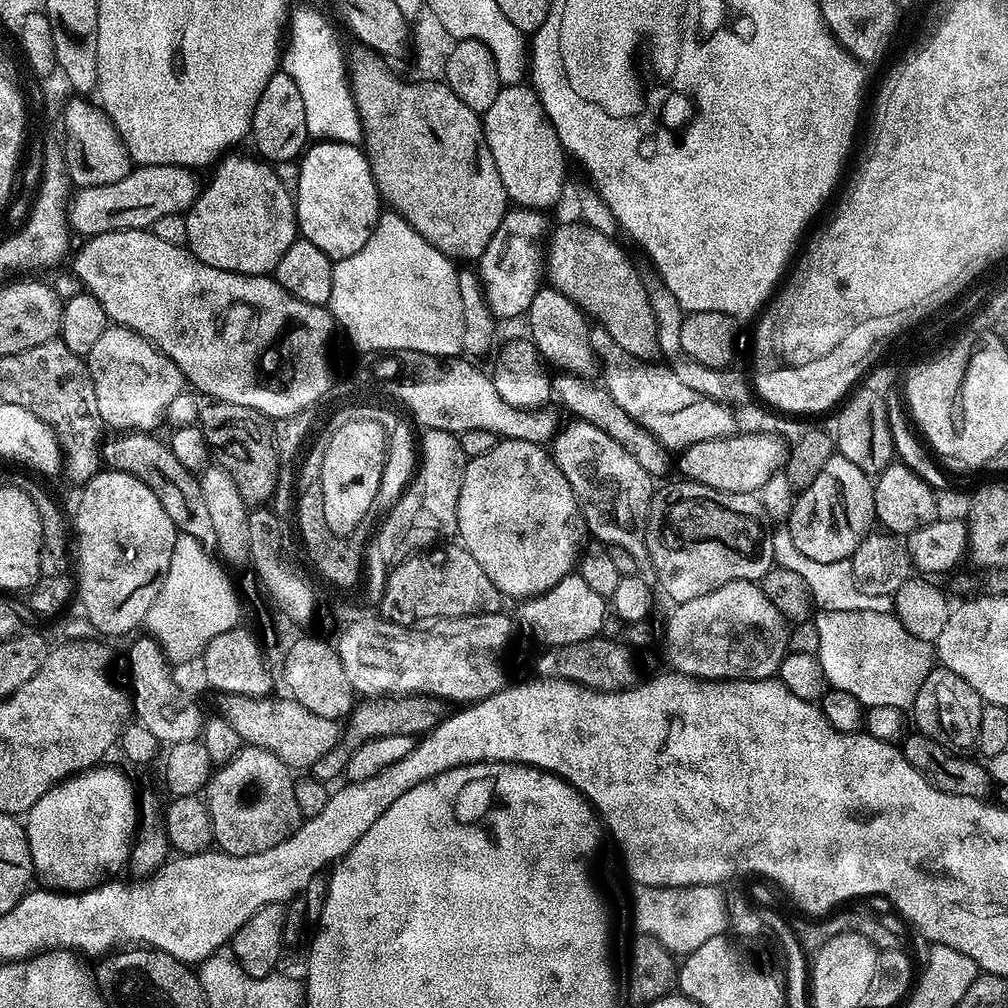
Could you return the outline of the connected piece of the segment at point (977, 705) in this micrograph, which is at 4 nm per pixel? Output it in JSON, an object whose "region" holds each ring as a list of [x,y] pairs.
{"region":[[[936,666],[922,682],[910,712],[911,715],[916,715],[915,727],[925,736],[941,744],[943,748],[964,754],[969,751],[967,748],[975,749],[978,745],[978,722],[982,722],[984,706],[984,701],[974,690],[974,686],[970,686],[970,682],[958,678],[954,670]]]}

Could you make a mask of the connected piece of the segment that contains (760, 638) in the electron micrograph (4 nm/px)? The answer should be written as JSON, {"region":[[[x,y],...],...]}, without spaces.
{"region":[[[735,580],[726,582],[726,586],[718,586],[718,590],[710,590],[710,594],[702,594],[702,598],[690,598],[690,602],[682,602],[673,607],[668,621],[664,624],[664,652],[668,655],[671,671],[679,672],[682,676],[693,676],[696,680],[767,680],[775,677],[780,671],[782,658],[789,652],[788,634],[790,625],[777,608],[770,603],[770,598],[760,589],[759,583],[754,580]]]}

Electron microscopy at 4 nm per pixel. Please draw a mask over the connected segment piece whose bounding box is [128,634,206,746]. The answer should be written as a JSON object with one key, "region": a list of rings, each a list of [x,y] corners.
{"region":[[[137,635],[137,640],[128,648],[128,676],[132,679],[130,708],[135,719],[146,726],[146,730],[150,730],[150,734],[154,734],[154,738],[158,738],[164,746],[197,739],[204,726],[205,713],[200,713],[199,706],[180,689],[179,682],[172,677],[173,669],[159,641],[151,635],[143,635]]]}

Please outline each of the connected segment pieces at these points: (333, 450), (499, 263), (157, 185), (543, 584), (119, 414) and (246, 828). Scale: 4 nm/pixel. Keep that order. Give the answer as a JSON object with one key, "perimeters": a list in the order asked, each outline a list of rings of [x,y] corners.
{"perimeters":[[[[350,426],[344,428],[341,436],[336,436],[335,442],[328,440],[326,458],[322,461],[322,506],[326,510],[326,526],[336,536],[351,537],[351,532],[368,516],[371,508],[377,507],[376,495],[382,482],[384,458],[388,455],[388,438],[382,438],[374,426]]],[[[509,207],[498,230],[490,238],[490,246],[486,246],[480,255],[478,271],[484,283],[484,293],[493,316],[501,321],[523,317],[545,279],[546,241],[550,236],[550,227],[544,216],[547,215],[539,208]]],[[[142,164],[133,167],[126,178],[118,178],[118,182],[79,189],[68,205],[69,229],[75,235],[77,232],[80,238],[91,238],[127,228],[151,229],[152,224],[165,214],[187,213],[200,195],[201,185],[196,184],[196,176],[193,169],[182,166]]],[[[500,438],[492,450],[486,454],[469,459],[466,470],[462,474],[462,490],[458,494],[458,540],[464,549],[486,570],[486,578],[498,586],[498,590],[505,597],[520,596],[519,598],[531,598],[540,596],[546,590],[558,586],[562,578],[573,575],[578,564],[578,557],[582,551],[582,545],[586,540],[586,529],[584,526],[584,515],[580,512],[578,502],[574,498],[574,490],[570,482],[566,482],[566,474],[558,470],[556,459],[552,457],[551,451],[545,445],[526,442],[525,440],[506,440]]],[[[110,326],[102,330],[102,335],[99,336],[94,350],[90,350],[86,363],[90,370],[90,378],[94,382],[94,394],[98,394],[98,414],[112,430],[152,432],[155,424],[164,420],[166,406],[170,406],[172,399],[178,398],[178,394],[186,388],[184,375],[178,370],[175,362],[152,341],[129,328]]],[[[251,746],[241,747],[238,754],[219,765],[208,779],[206,803],[215,847],[231,856],[249,856],[262,854],[262,850],[270,850],[270,846],[278,846],[278,842],[290,838],[292,831],[299,828],[302,823],[296,797],[296,782],[297,777],[293,769],[287,768],[282,758],[270,754],[270,750]]]]}

